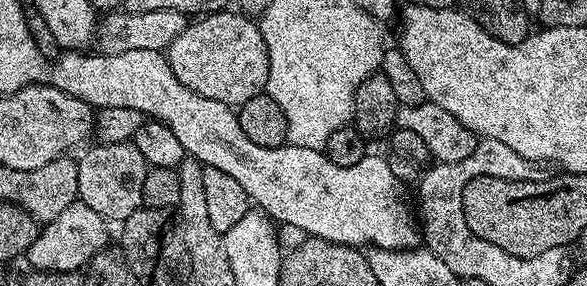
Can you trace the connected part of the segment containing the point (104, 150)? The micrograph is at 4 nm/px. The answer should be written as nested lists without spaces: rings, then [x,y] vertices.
[[[133,141],[117,142],[116,144],[94,144],[89,147],[83,158],[77,159],[80,180],[78,181],[78,197],[92,212],[96,212],[100,217],[105,218],[107,223],[121,224],[126,221],[132,212],[143,209],[142,189],[144,188],[144,176],[148,169],[144,156],[140,156],[140,148],[134,146]]]

